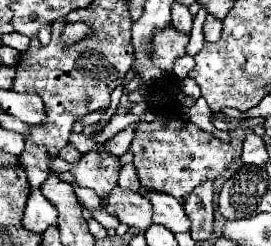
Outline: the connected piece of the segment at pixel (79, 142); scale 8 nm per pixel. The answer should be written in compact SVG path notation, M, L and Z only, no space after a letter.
M72 132L69 142L73 143L81 154L85 154L92 150L99 150L99 145L93 143L93 138L83 133Z

